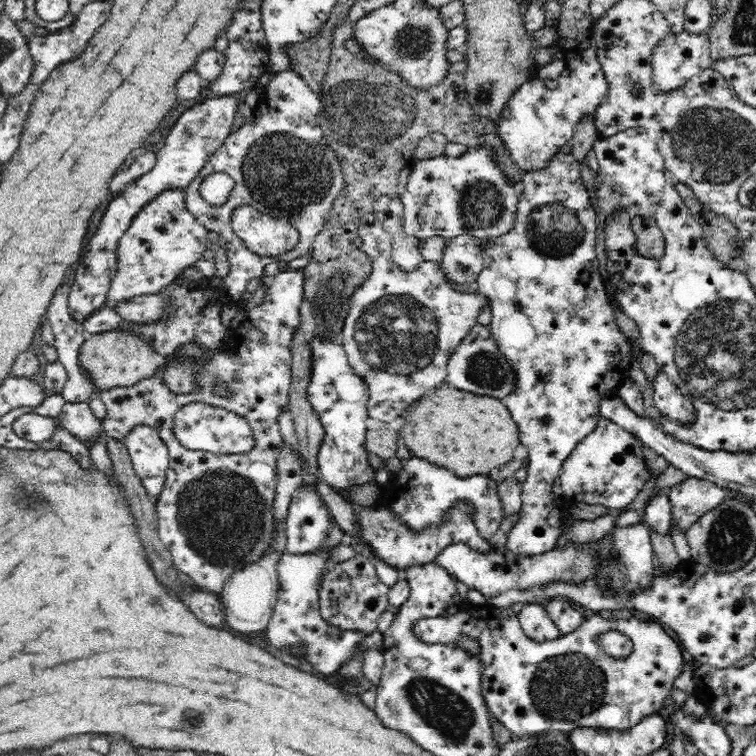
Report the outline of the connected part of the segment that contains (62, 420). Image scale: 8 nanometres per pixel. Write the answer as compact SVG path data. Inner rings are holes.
M65 402L58 418L58 426L71 431L86 444L105 434L101 420L94 416L87 402Z

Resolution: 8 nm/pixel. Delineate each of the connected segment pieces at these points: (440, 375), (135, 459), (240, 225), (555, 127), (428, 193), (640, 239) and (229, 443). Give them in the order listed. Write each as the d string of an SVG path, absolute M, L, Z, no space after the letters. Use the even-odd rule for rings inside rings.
M374 212L360 219L358 235L362 241L359 249L370 257L372 270L368 281L352 294L342 330L344 337L341 346L348 355L352 370L368 385L369 417L392 425L392 420L410 406L408 402L420 398L422 392L436 382L444 382L446 362L454 355L470 329L478 324L476 318L482 308L488 307L489 300L477 291L455 291L443 278L441 262L423 261L412 272L402 270L390 259L393 238L384 231Z
M140 423L129 430L124 443L136 474L155 502L169 469L169 450L160 438L159 430Z
M242 205L232 211L233 232L252 253L263 258L274 258L293 250L300 241L299 231L285 220Z
M584 36L576 40L564 40L558 38L560 46L554 46L556 54L550 64L544 68L539 66L535 70L535 77L531 81L522 84L506 102L504 110L498 120L498 135L504 141L508 154L516 163L516 167L523 173L529 170L543 169L549 160L560 150L563 144L567 144L572 138L576 125L582 120L587 120L595 114L595 110L606 100L608 96L608 79L604 74L603 66L600 64L599 55L596 54L596 43L594 38ZM544 80L556 80L558 86L554 89L548 89L544 85Z
M469 148L458 157L444 154L436 158L414 161L403 193L403 230L419 239L440 236L451 239L457 235L471 235L486 239L485 248L492 246L493 238L513 228L521 188L509 184L487 148Z
M635 216L631 222L631 230L637 238L635 251L645 258L659 260L666 252L666 239L658 228L656 220Z
M190 403L175 414L176 438L190 450L201 450L220 454L246 452L254 444L253 430L236 413L206 403Z

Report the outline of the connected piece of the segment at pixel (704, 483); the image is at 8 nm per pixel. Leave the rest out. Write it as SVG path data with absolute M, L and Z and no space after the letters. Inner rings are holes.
M694 476L672 486L668 494L672 505L672 520L668 534L674 527L680 527L685 532L697 518L700 518L701 514L712 510L725 500L739 498L752 506L749 498L742 498L740 494L720 489L712 482Z

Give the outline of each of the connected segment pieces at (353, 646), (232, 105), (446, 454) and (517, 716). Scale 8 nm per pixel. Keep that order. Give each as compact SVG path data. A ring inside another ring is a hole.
M348 541L330 551L330 561L325 560L322 552L282 554L282 558L276 564L280 588L278 588L273 614L266 628L266 634L272 640L268 646L274 646L274 651L284 650L292 645L304 647L304 656L296 660L302 667L320 676L327 676L337 671L337 667L340 667L353 651L357 650L357 644L366 634L356 630L340 630L321 617L318 579L321 578L321 571L331 570L335 564L350 560L357 554L356 549Z
M244 90L231 96L210 96L185 110L165 133L164 141L159 145L156 164L148 173L133 180L121 193L112 197L100 219L98 230L90 238L88 252L84 254L73 273L75 278L68 294L68 304L74 320L86 320L90 314L98 312L98 309L106 305L111 281L117 272L117 247L135 215L142 210L142 206L146 206L146 203L162 194L164 190L183 190L194 180L210 156L222 146L231 133L237 106L240 102L244 102L248 91Z
M444 386L444 390L434 392L434 396L420 400L404 418L408 422L402 432L396 426L393 429L402 436L414 456L452 470L460 478L488 474L492 468L504 466L512 460L516 446L520 446L519 426L500 400L476 396L450 386Z
M489 602L488 604L477 605L477 609L472 610L472 612L461 610L459 613L456 613L451 617L430 617L418 619L413 624L411 631L418 640L425 642L426 644L455 643L462 635L468 635L470 639L476 639L476 641L478 641L478 645L480 645L478 654L483 661L482 687L485 703L487 704L487 708L489 709L490 716L493 720L501 723L505 729L514 735L515 738L518 738L518 736L520 736L520 738L525 738L535 734L545 733L550 730L575 730L583 727L589 729L599 727L600 729L615 729L620 731L633 728L642 718L658 713L663 708L666 696L670 695L670 690L674 687L674 680L684 672L684 664L688 659L682 658L682 648L680 648L680 644L678 644L674 638L670 638L670 636L668 636L668 632L666 632L660 621L640 620L640 618L634 618L634 616L630 616L628 620L614 620L611 616L608 618L602 618L602 616L600 616L600 612L596 614L586 612L583 621L580 623L580 626L576 627L576 630L573 630L568 634L560 635L558 638L546 642L536 642L535 639L528 638L528 635L525 635L522 630L518 615L512 611L511 607L500 608ZM610 629L620 631L620 633L624 633L632 639L633 650L632 653L626 656L626 658L612 658L611 656L608 656L603 650L601 650L598 643L595 641L600 633L609 631Z

